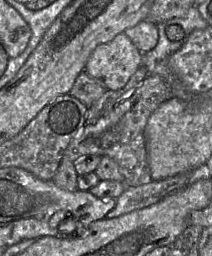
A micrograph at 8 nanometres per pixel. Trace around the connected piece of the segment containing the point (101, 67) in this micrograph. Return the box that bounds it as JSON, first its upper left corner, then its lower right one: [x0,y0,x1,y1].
[84,32,143,90]

